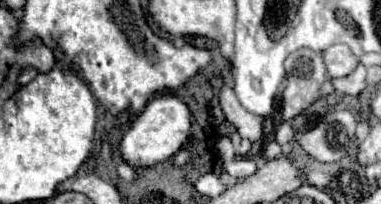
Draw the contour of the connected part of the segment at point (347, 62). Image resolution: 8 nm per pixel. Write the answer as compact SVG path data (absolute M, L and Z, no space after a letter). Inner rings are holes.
M342 43L330 45L322 55L330 77L346 77L358 65L358 57L350 51L348 45L342 45Z

